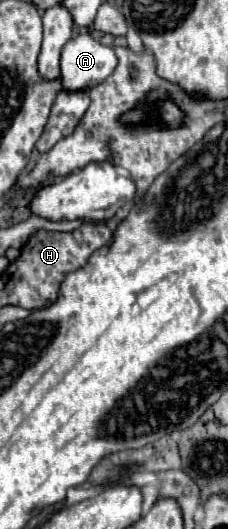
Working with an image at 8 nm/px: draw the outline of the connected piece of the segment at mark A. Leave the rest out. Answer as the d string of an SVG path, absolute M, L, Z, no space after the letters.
M90 32L76 34L62 52L64 90L84 90L108 78L118 64L112 46L104 46Z

